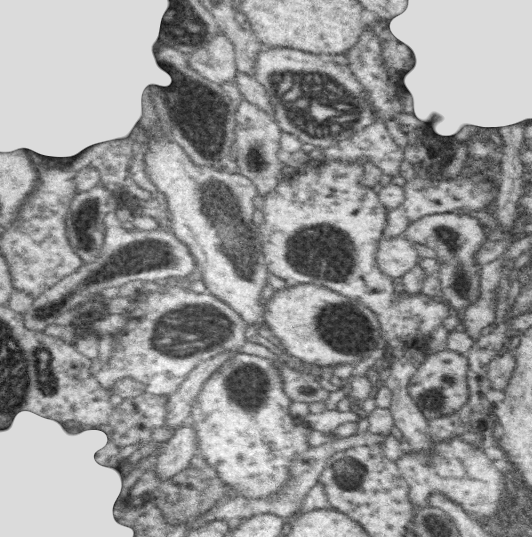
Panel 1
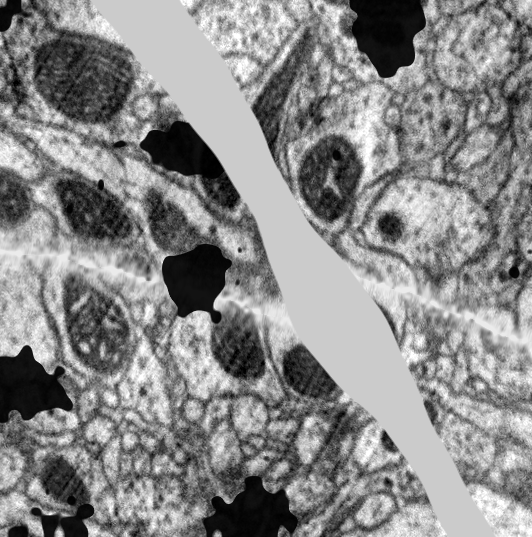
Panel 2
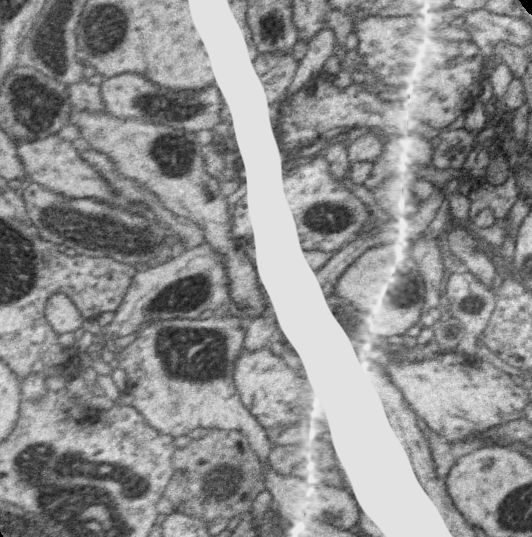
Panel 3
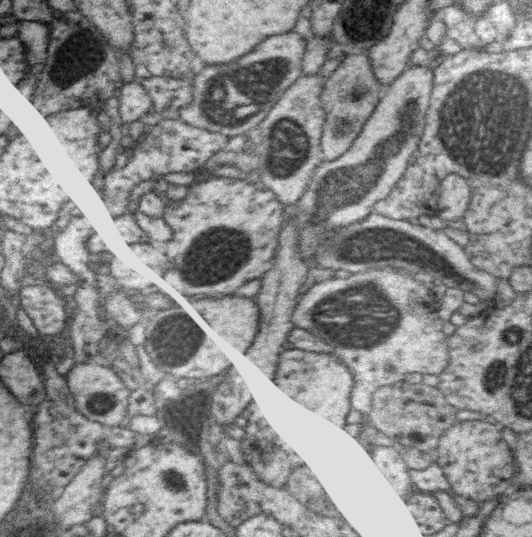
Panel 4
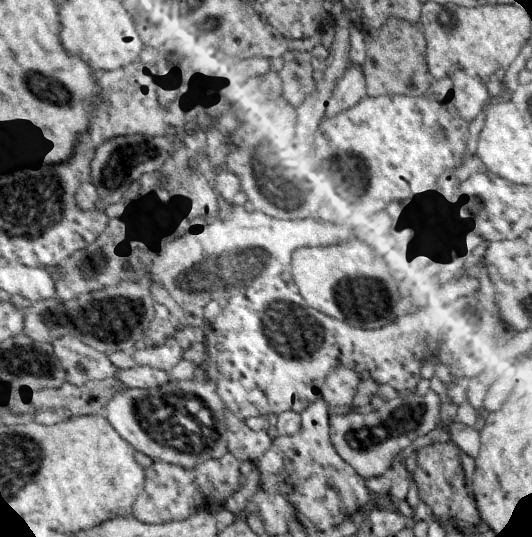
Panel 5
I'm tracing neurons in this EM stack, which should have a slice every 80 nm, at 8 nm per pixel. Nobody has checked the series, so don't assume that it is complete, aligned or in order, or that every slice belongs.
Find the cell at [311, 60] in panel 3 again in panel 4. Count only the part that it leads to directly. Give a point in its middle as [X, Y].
[134, 102]

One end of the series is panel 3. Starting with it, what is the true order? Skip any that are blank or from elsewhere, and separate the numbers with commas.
3, 4, 2, 1, 5

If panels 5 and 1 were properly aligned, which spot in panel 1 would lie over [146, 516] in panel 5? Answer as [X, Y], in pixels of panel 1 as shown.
[378, 20]

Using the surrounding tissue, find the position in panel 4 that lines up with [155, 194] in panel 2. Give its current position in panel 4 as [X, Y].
[369, 176]

